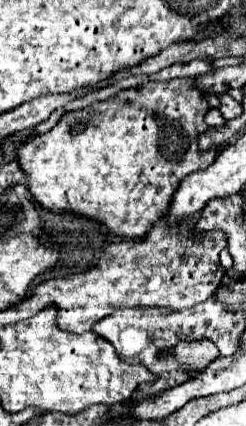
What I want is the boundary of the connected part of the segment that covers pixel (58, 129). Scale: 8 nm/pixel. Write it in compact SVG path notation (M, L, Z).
M174 79L174 81L168 81L168 83L150 83L148 81L148 83L144 83L136 89L122 91L120 95L116 95L108 103L86 107L86 109L80 109L80 111L70 111L48 133L36 135L36 137L28 139L26 143L22 143L18 147L18 163L28 173L28 191L32 193L32 197L42 207L46 207L50 211L72 211L72 213L78 213L82 217L90 217L90 219L96 219L96 221L104 223L116 235L140 237L152 227L152 223L156 219L162 217L162 209L166 209L166 201L170 201L170 193L174 193L174 185L178 185L178 181L182 177L186 177L186 173L192 173L194 169L206 169L206 165L210 165L210 161L214 161L218 151L210 149L210 153L198 153L198 139L196 139L198 133L208 129L208 125L204 123L204 115L206 115L208 109L210 109L210 105L202 99L202 93L194 87L194 79Z

